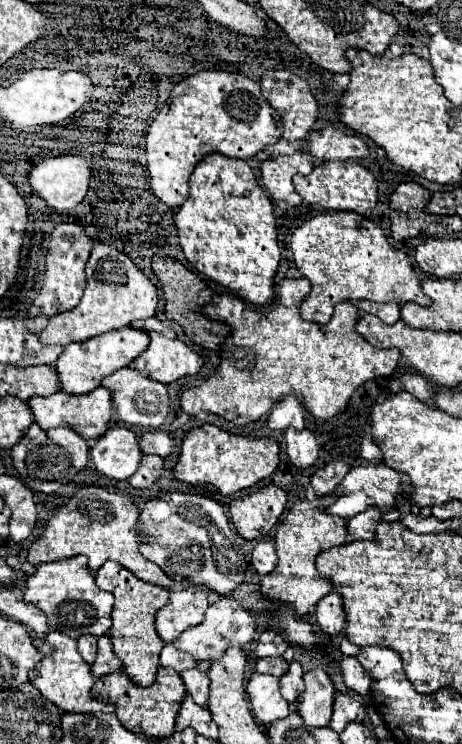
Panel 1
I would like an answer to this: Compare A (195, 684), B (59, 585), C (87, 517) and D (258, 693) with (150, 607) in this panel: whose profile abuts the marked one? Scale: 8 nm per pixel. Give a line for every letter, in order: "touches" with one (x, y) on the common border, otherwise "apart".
A: apart
B: touches (113, 601)
C: touches (132, 573)
D: apart

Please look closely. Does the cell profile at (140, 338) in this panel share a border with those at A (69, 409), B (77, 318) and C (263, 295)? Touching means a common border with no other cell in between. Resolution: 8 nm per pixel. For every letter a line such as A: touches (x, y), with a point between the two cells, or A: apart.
A: touches (80, 394)
B: touches (97, 335)
C: apart

